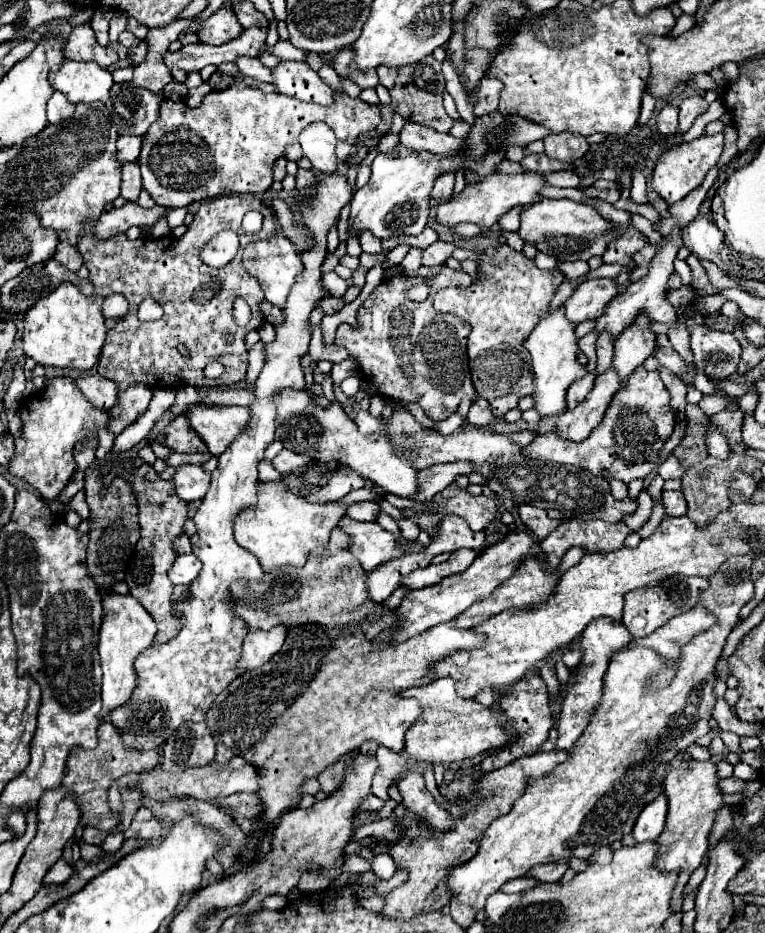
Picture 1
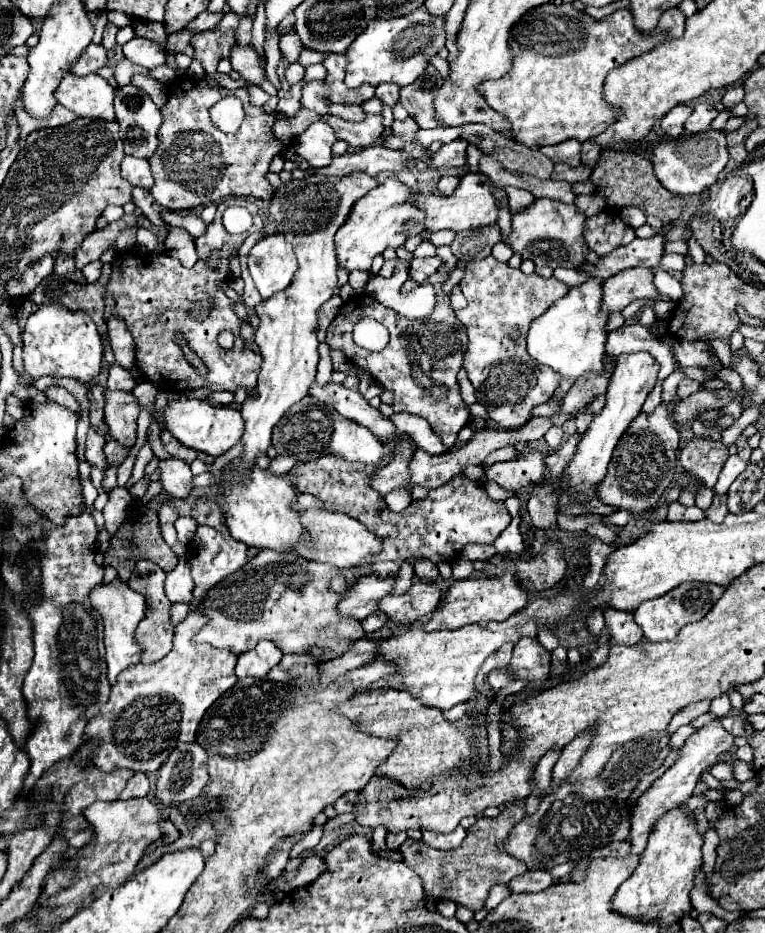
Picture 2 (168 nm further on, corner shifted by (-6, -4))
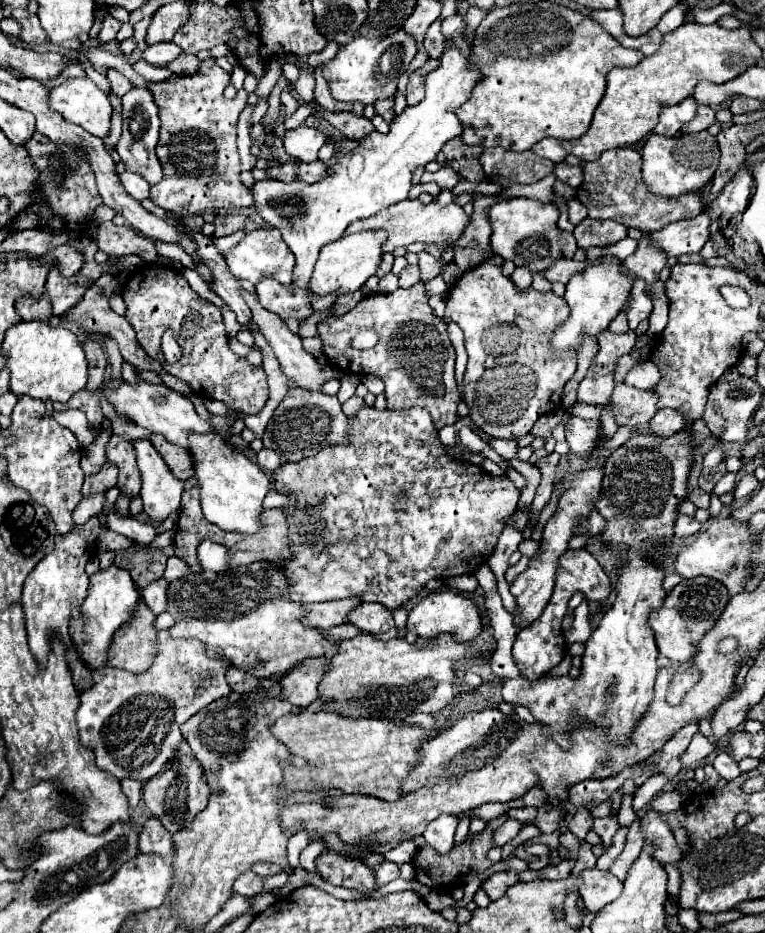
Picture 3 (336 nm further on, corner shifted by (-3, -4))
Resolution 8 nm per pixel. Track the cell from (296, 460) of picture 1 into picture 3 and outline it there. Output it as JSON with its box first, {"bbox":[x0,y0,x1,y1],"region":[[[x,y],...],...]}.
{"bbox":[256,447,282,473],"region":[[[266,447],[256,453],[256,461],[258,461],[258,465],[260,465],[264,471],[268,471],[268,473],[272,473],[274,469],[278,469],[278,467],[282,465],[282,459],[280,459],[272,449],[266,449]]]}

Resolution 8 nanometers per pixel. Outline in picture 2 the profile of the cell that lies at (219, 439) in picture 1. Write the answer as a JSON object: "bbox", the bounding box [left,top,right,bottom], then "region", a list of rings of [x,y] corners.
{"bbox":[165,399,243,457],"region":[[[187,399],[187,401],[175,401],[165,407],[165,423],[167,429],[187,447],[195,451],[203,451],[207,455],[219,457],[225,451],[229,451],[235,443],[239,443],[243,435],[243,419],[241,411],[237,407],[225,407],[225,405],[215,405],[209,401],[199,401],[199,399]]]}

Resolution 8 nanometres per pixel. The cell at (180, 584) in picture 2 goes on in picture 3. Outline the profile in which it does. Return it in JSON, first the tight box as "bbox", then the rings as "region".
{"bbox":[140,579,168,615],"region":[[[156,579],[140,591],[140,597],[148,605],[148,609],[154,611],[154,615],[158,615],[158,613],[166,611],[166,607],[168,607],[166,593],[168,593],[168,581],[166,579]]]}

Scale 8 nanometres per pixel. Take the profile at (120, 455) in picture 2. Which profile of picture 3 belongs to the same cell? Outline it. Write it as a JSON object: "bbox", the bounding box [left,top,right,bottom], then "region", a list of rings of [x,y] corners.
{"bbox":[82,463,118,497],"region":[[[104,463],[100,473],[90,475],[90,477],[84,479],[82,497],[90,497],[94,493],[106,493],[108,489],[112,489],[116,485],[116,479],[118,479],[116,467],[112,467],[112,463]]]}

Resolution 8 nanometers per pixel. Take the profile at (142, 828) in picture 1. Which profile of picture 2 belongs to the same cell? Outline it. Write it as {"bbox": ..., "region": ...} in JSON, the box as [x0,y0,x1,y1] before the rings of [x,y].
{"bbox":[161,819,179,843],"region":[[[169,819],[161,821],[161,829],[163,829],[163,837],[161,837],[163,843],[171,843],[171,841],[175,841],[179,837],[179,829]]]}

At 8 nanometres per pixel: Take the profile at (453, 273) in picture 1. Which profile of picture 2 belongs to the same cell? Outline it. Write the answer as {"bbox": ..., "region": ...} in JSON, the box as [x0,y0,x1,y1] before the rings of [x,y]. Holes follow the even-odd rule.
{"bbox":[327,271,471,449],"region":[[[437,271],[427,279],[437,289],[437,305],[427,319],[407,319],[397,311],[377,303],[367,293],[353,295],[341,305],[339,315],[331,321],[327,329],[327,343],[333,349],[341,349],[355,365],[371,371],[373,379],[383,389],[393,391],[393,409],[397,413],[405,411],[427,419],[433,433],[439,435],[447,449],[451,449],[461,427],[469,423],[471,413],[459,395],[457,383],[457,373],[463,369],[463,359],[467,353],[467,329],[459,323],[455,311],[449,305],[451,293],[443,291],[443,283],[447,277],[447,273]],[[363,317],[373,317],[389,329],[391,339],[383,351],[367,351],[355,345],[355,341],[351,339],[353,325]]]}

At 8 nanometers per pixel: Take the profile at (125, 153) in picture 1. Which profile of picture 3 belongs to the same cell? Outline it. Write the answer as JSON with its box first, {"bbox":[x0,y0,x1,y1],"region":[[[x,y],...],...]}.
{"bbox":[120,171,150,201],"region":[[[124,171],[120,175],[126,191],[136,199],[136,201],[142,201],[148,197],[148,191],[150,191],[150,185],[146,179],[142,179],[138,173],[132,173],[132,171]]]}

